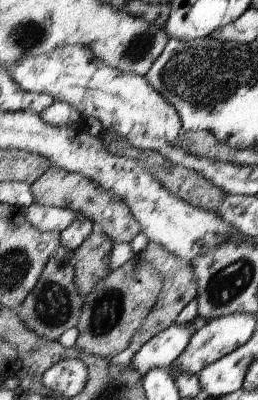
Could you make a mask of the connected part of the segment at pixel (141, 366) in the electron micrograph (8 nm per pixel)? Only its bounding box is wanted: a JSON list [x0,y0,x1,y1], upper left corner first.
[131,318,205,382]

